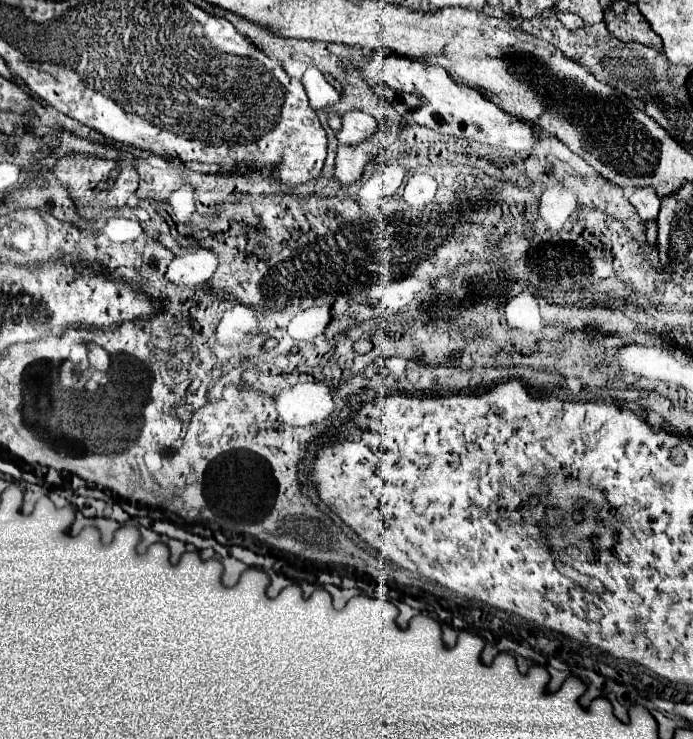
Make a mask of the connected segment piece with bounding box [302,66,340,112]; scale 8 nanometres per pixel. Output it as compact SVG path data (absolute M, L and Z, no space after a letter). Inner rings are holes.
M314 66L306 68L306 72L302 76L302 82L304 82L306 94L310 98L310 108L314 112L330 110L330 108L334 108L334 104L338 104L340 94L324 80L324 76L318 68L314 68Z

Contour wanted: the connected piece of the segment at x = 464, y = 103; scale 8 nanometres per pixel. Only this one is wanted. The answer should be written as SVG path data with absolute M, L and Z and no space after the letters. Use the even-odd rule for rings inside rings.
M392 54L386 58L384 56L368 58L362 72L364 78L374 86L376 94L388 100L398 114L438 134L460 138L466 140L468 144L472 142L488 144L512 152L530 152L540 142L540 136L532 128L524 126L524 122L500 110L496 104L484 98L484 94L478 92L476 88L454 82L448 76L448 72L440 66L430 66Z

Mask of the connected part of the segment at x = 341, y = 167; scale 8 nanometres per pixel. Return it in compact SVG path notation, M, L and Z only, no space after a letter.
M388 124L380 128L372 140L366 140L360 146L340 146L334 162L334 180L342 188L360 180L366 164L378 156L382 146L390 146L396 140L396 136L398 136L398 128L394 124Z

